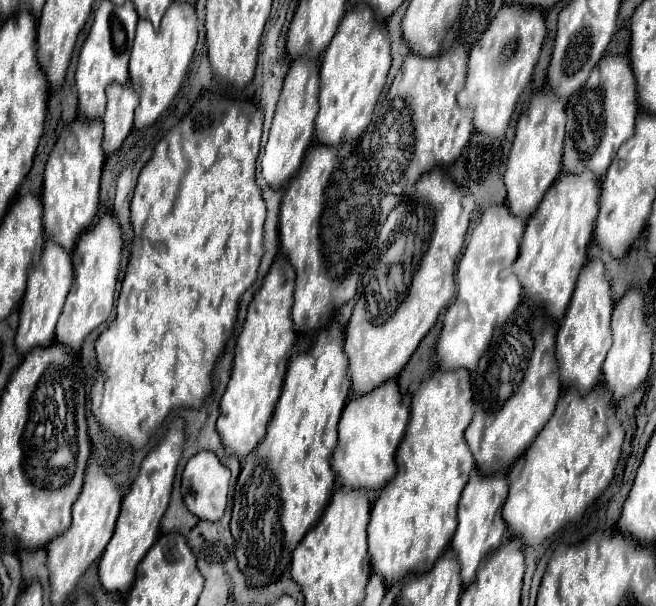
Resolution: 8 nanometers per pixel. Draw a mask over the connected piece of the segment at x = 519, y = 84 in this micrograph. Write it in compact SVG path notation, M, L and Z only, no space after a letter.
M503 6L493 18L493 24L481 34L477 44L469 52L469 70L463 92L459 94L461 106L475 110L473 124L489 138L503 138L519 94L531 82L533 68L537 64L541 44L545 38L545 24L539 10L523 10L519 6Z

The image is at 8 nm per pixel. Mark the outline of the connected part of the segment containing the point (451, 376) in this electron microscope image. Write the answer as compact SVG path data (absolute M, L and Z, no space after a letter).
M437 370L427 380L423 380L417 392L413 394L407 432L395 454L397 474L375 500L367 526L371 568L379 576L383 576L387 584L401 580L409 572L429 570L437 560L437 556L445 550L447 542L453 538L453 532L457 528L459 496L475 466L471 450L465 442L465 430L471 424L471 420L473 420L473 392L471 392L469 372Z

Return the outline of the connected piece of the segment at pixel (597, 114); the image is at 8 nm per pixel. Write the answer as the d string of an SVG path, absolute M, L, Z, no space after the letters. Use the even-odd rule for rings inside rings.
M607 54L595 64L589 80L581 86L581 90L577 90L567 102L563 172L593 172L597 178L603 178L619 146L629 140L629 136L633 136L635 116L637 86L629 68L629 58L625 54Z

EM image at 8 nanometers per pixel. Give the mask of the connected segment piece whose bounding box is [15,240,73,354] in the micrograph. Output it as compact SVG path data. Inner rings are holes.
M47 240L43 254L41 254L41 272L35 272L37 276L27 276L27 290L21 304L19 314L19 330L15 338L15 346L21 354L27 354L35 346L49 346L55 336L55 324L61 314L65 296L71 288L73 268L71 268L71 254L65 252L55 240Z

